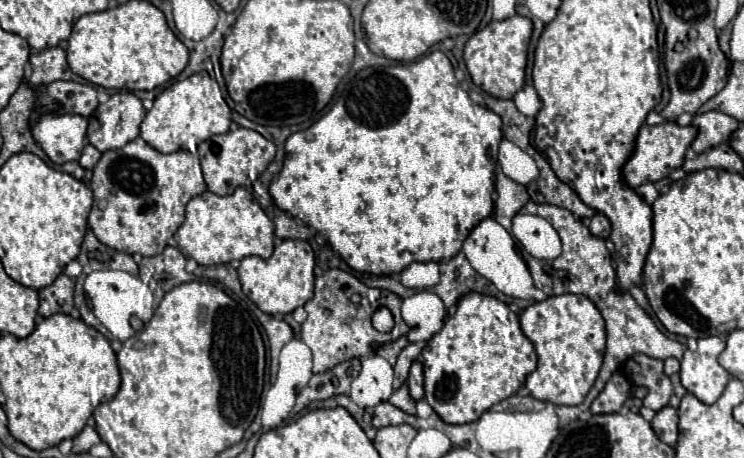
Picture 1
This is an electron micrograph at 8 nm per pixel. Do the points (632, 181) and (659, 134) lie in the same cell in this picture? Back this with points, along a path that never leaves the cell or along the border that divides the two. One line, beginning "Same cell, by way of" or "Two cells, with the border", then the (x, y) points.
Same cell, by way of (635, 179), (641, 167), (647, 157)

